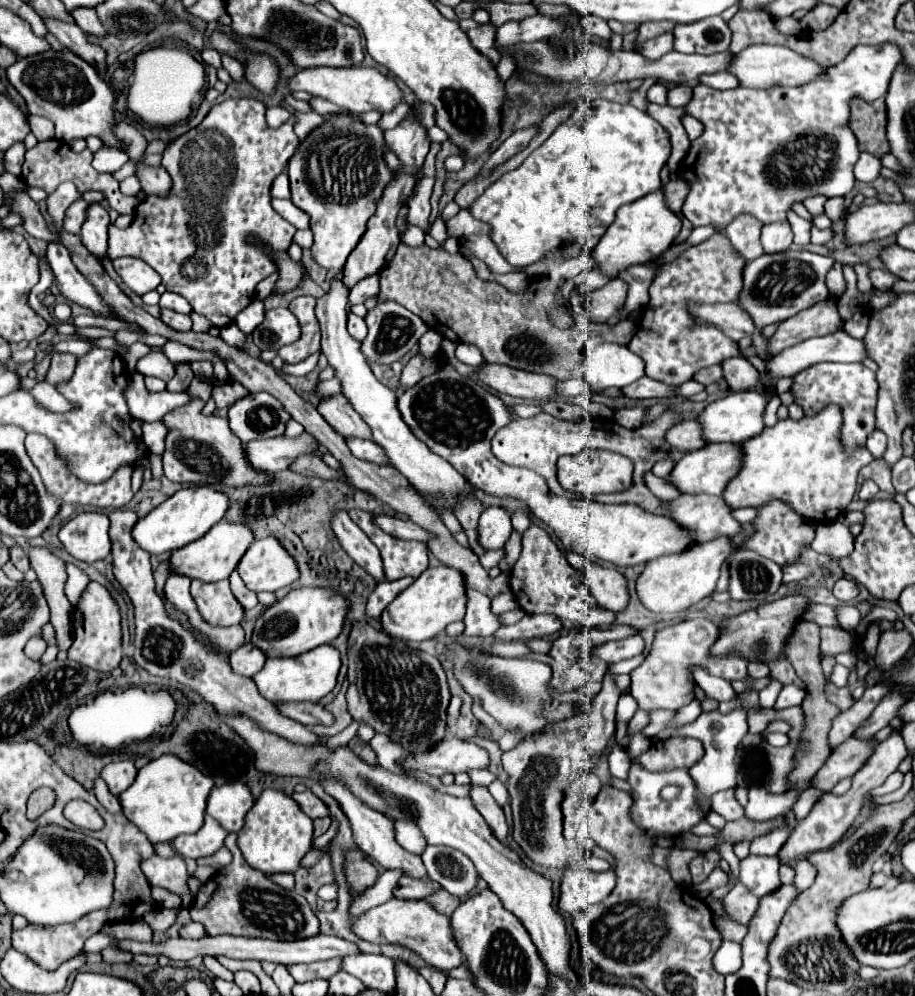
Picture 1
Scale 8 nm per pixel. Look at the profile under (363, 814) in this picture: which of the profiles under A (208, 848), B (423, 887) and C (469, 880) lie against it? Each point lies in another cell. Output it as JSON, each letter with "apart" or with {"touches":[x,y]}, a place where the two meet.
{"A":"apart","B":{"touches":[415,877]},"C":{"touches":[424,866]}}

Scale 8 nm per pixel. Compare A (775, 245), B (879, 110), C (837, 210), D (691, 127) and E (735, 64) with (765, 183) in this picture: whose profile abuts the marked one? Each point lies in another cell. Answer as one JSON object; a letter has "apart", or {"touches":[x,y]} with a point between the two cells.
{"A":{"touches":[774,222]},"B":{"touches":[850,113]},"C":{"touches":[836,196]},"D":{"touches":[699,121]},"E":{"touches":[783,86]}}

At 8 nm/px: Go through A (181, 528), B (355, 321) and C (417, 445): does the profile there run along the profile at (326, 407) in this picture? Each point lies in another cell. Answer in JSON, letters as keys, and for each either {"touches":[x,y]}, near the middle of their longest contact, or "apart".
{"A":"apart","B":"apart","C":{"touches":[357,412]}}

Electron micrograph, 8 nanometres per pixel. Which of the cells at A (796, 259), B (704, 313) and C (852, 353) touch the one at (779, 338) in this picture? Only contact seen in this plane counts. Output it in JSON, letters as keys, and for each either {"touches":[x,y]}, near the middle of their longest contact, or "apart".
{"A":{"touches":[805,309]},"B":{"touches":[767,347]},"C":{"touches":[808,339]}}

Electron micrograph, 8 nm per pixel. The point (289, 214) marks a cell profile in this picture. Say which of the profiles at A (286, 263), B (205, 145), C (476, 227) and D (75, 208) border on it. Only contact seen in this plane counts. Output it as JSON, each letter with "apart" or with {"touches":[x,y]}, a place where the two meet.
{"A":"apart","B":{"touches":[281,215]},"C":"apart","D":"apart"}

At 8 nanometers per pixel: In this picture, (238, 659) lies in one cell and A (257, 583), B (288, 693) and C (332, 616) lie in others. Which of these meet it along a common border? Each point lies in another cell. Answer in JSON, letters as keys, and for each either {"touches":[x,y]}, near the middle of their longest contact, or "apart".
{"A":"apart","B":{"touches":[260,669]},"C":{"touches":[258,649]}}

